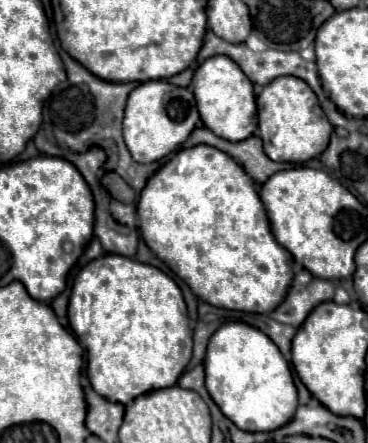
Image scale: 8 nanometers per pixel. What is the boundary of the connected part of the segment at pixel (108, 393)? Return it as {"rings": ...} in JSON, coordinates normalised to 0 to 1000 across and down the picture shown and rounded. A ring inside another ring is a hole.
{"rings":[[[283,573],[234,596],[196,646],[185,722],[234,790],[250,876],[299,907],[348,912],[380,889],[473,871],[522,804],[511,700],[484,641],[364,582]]]}

